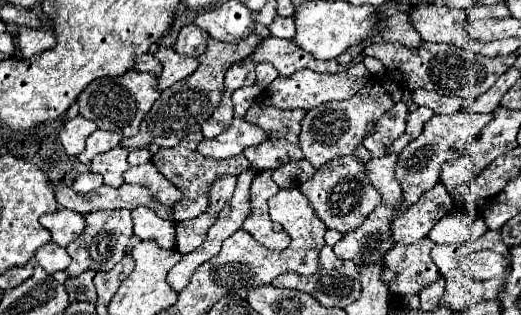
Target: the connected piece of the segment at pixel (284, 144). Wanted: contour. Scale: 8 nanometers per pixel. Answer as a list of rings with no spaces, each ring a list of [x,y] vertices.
[[[254,102],[254,104],[248,108],[244,120],[248,120],[248,122],[260,126],[262,130],[266,130],[268,140],[262,142],[262,144],[258,144],[258,146],[246,148],[246,150],[242,152],[242,154],[248,158],[250,168],[256,170],[256,172],[268,170],[268,168],[274,170],[274,168],[278,168],[280,164],[286,164],[286,162],[292,162],[292,160],[302,160],[304,154],[302,154],[302,150],[300,150],[300,146],[298,146],[298,136],[300,136],[300,122],[302,122],[304,116],[306,116],[304,110],[292,110],[292,112],[290,112],[290,110],[276,110],[274,106],[264,106],[262,102]]]

